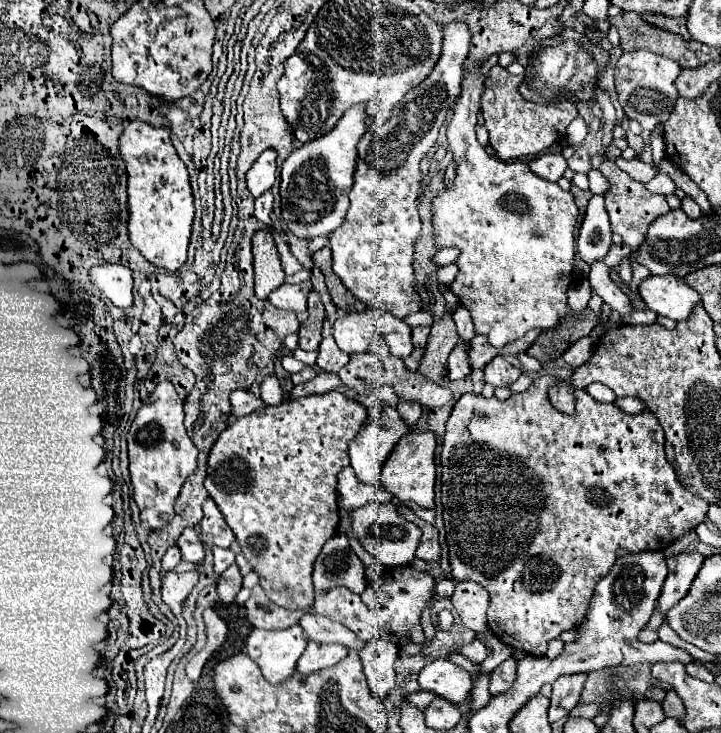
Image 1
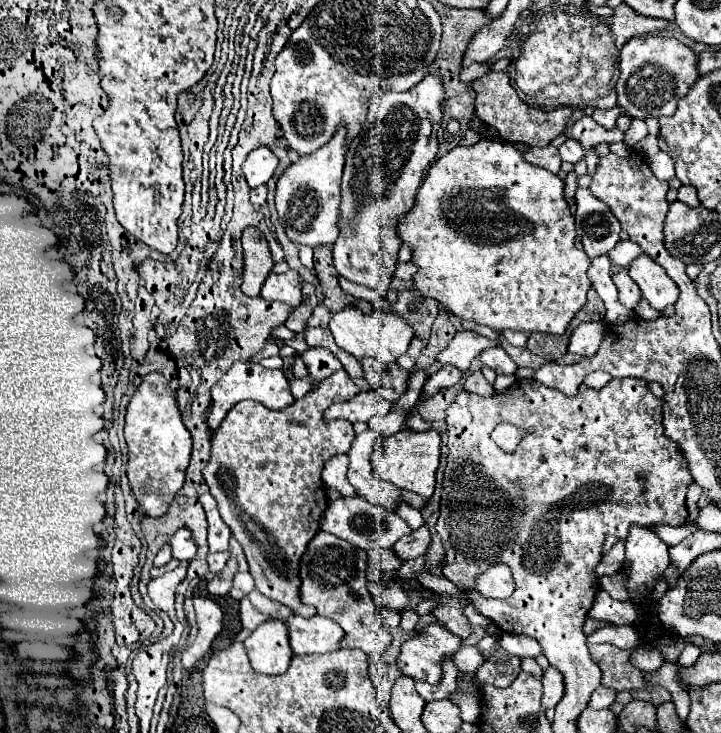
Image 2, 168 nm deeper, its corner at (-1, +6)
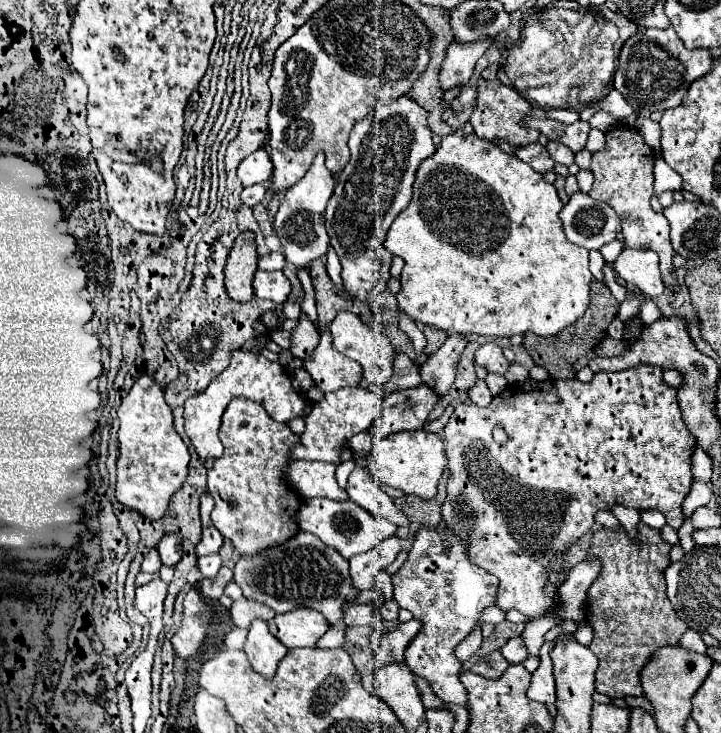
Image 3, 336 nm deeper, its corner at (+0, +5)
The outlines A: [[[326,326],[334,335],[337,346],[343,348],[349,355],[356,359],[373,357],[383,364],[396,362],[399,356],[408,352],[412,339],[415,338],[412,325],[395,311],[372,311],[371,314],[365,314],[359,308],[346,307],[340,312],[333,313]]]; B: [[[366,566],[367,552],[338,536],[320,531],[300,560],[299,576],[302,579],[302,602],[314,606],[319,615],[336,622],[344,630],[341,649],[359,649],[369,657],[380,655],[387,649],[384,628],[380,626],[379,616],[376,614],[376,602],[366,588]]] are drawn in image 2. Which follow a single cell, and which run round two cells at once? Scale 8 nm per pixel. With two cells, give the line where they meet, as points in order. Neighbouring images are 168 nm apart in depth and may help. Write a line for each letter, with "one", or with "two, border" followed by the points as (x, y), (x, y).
A: one
B: one

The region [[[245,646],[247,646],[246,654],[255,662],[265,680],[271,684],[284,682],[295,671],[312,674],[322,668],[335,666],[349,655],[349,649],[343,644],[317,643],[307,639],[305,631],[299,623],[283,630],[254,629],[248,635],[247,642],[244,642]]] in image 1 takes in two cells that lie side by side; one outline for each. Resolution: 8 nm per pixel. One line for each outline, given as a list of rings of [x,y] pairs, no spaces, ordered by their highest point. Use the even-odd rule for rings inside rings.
[[[301,625],[283,630],[254,629],[248,635],[249,658],[255,662],[267,682],[279,684],[296,671],[297,661],[307,647],[307,635]]]
[[[308,639],[307,647],[297,661],[296,671],[303,674],[312,674],[335,666],[349,655],[349,649],[339,643],[317,643]]]

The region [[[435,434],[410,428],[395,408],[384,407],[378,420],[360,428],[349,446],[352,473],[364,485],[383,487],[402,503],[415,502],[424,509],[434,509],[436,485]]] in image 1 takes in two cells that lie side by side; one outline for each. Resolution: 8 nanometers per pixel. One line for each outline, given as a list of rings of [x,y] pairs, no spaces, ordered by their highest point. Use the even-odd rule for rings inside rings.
[[[384,407],[379,419],[371,421],[366,427],[360,428],[355,438],[350,442],[350,466],[352,473],[355,473],[355,477],[363,482],[364,485],[382,487],[380,468],[391,454],[391,451],[395,449],[395,445],[399,442],[399,439],[407,434],[410,429],[395,408]]]
[[[411,428],[407,434],[399,439],[395,449],[391,451],[391,454],[381,466],[382,487],[402,503],[415,502],[417,506],[424,509],[435,508],[436,463],[434,456],[437,446],[435,437],[435,434],[429,431],[416,431],[415,428]]]

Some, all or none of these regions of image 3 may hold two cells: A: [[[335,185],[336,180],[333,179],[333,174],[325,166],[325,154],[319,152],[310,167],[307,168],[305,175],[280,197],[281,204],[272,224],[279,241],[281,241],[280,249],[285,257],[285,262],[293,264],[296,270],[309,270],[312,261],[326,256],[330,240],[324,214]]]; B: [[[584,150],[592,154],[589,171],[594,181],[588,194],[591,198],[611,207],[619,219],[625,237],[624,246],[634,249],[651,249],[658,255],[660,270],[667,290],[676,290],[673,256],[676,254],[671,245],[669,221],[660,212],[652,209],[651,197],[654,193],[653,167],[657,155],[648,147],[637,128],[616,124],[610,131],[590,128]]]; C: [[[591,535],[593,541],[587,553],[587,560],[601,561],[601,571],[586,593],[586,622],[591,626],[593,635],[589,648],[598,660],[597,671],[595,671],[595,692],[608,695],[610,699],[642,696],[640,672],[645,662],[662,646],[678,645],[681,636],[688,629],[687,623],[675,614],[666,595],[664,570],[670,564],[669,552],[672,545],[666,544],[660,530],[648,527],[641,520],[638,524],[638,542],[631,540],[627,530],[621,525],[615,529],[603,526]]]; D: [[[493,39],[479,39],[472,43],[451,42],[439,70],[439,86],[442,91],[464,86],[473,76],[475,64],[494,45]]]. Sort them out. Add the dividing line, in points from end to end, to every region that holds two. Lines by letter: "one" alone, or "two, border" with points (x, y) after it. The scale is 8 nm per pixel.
A: one
B: two, border (604, 132), (604, 145), (592, 154)
C: one
D: one

